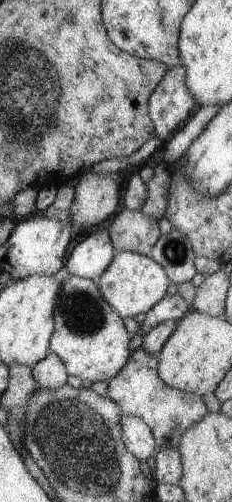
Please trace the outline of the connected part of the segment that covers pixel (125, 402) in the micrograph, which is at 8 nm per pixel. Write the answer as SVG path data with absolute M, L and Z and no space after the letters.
M143 346L136 349L124 368L108 385L105 397L117 404L122 415L143 420L150 427L158 450L178 448L182 435L199 423L208 412L202 396L179 391L164 384L157 373L158 357L151 355Z

